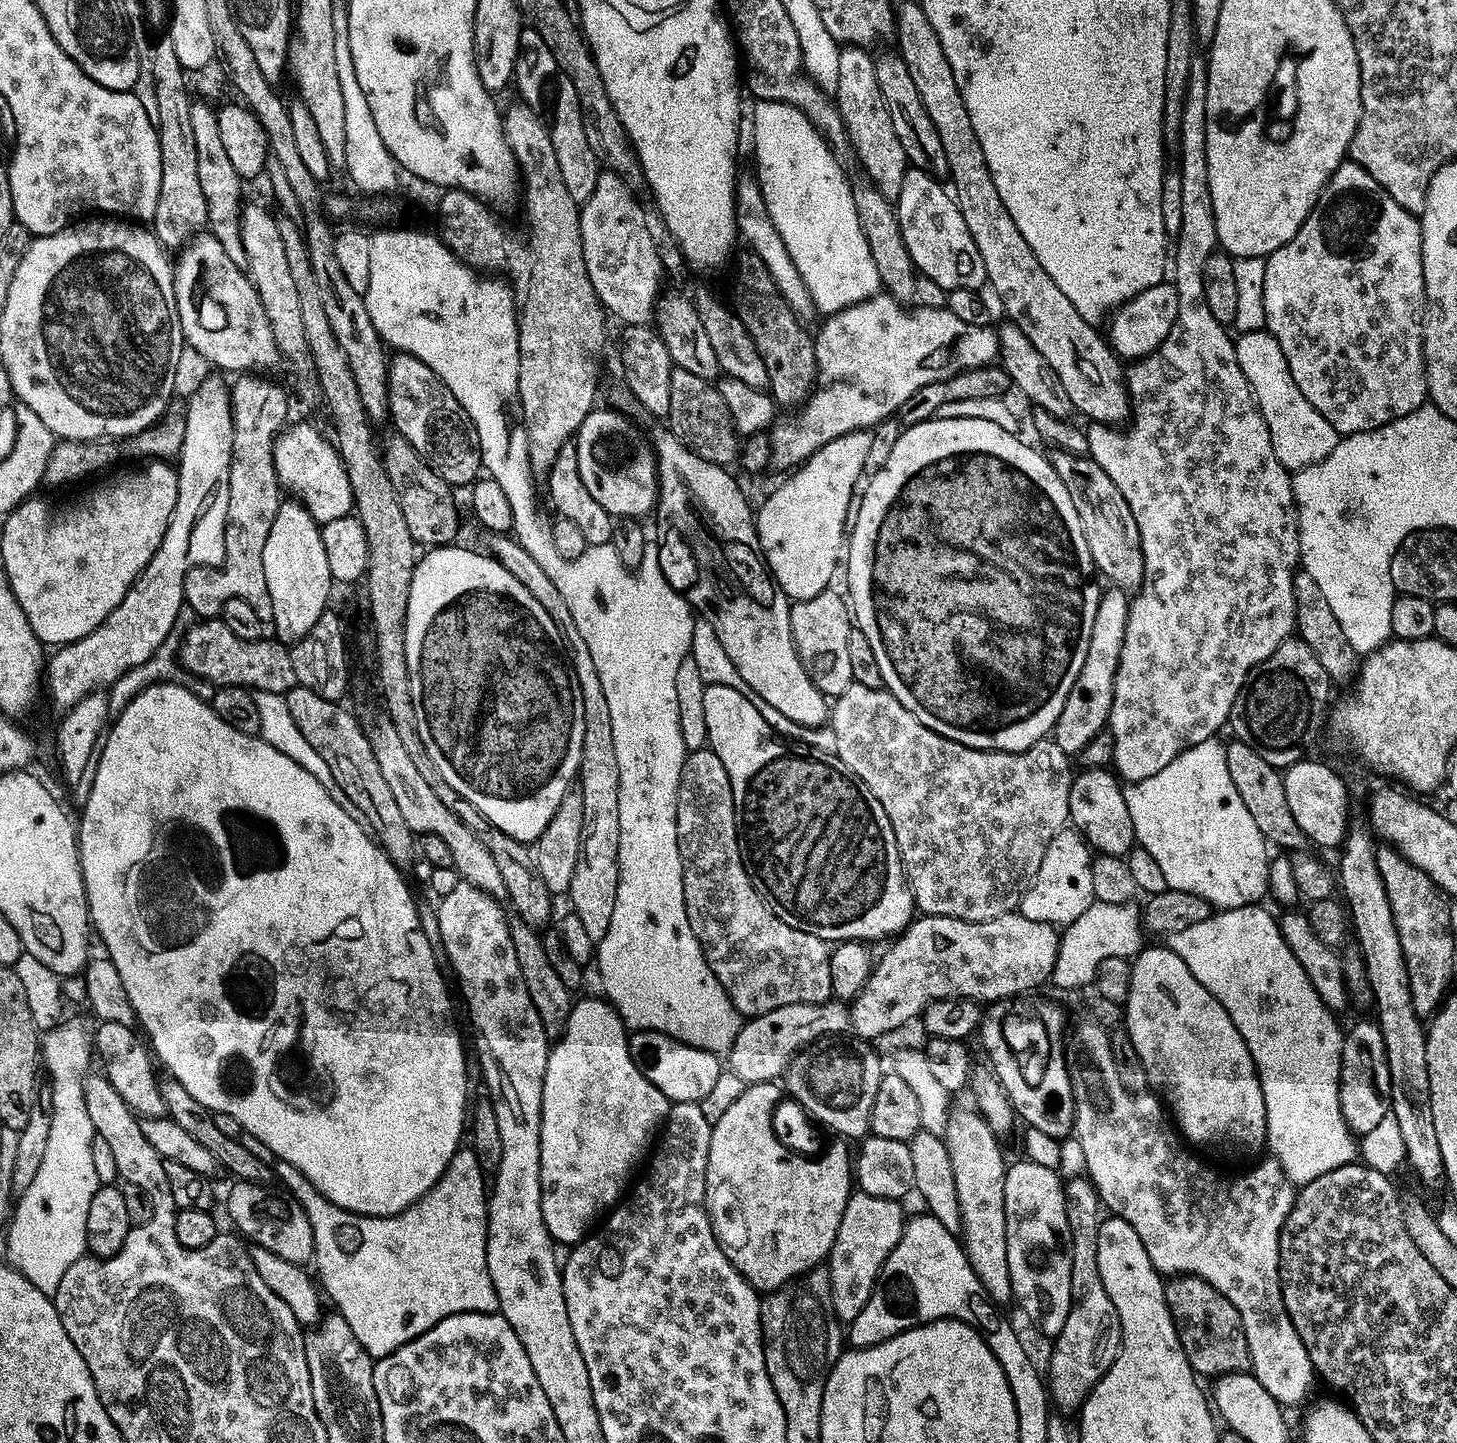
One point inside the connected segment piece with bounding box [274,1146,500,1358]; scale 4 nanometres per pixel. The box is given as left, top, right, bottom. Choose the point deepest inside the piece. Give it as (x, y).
(392, 1277)

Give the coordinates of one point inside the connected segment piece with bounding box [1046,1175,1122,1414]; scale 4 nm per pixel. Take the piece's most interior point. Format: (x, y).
(1089, 1344)

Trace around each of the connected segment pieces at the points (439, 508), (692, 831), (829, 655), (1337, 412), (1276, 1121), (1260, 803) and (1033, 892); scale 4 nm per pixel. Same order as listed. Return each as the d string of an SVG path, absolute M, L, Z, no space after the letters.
M392 434L382 444L382 459L390 486L394 486L394 494L398 494L398 506L402 506L402 518L406 518L410 538L414 538L420 546L451 545L460 528L460 520L456 514L456 504L452 501L453 489L450 485L399 434Z
M705 746L697 752L688 752L684 757L682 774L678 782L678 798L676 799L676 829L678 830L678 850L682 858L682 890L684 891L684 905L686 906L686 918L690 922L690 930L700 939L704 945L704 957L710 966L710 970L718 978L718 982L728 992L732 1005L736 1007L741 1017L751 1018L761 1016L770 1010L778 1010L778 1006L790 1006L791 1004L823 1004L833 999L832 975L830 974L830 948L825 941L820 940L814 934L806 934L802 930L794 930L782 922L768 909L768 903L761 898L758 890L752 885L748 876L748 865L740 843L740 833L736 827L736 807L734 806L734 790L730 786L730 774L726 774L726 766L722 766L722 758L714 754L712 749Z
M829 586L814 594L814 598L795 601L790 607L790 630L794 646L806 674L814 686L826 698L835 698L853 684L850 668L850 636L854 629L854 620L850 615L850 604L843 595Z
M1345 162L1334 170L1328 180L1328 185L1320 192L1318 202L1312 212L1302 222L1298 234L1290 238L1278 250L1274 250L1264 260L1266 278L1262 286L1262 298L1266 306L1264 328L1282 346L1282 354L1286 354L1286 366L1290 366L1290 374L1306 394L1306 402L1334 426L1337 434L1349 432L1369 432L1375 428L1386 426L1414 410L1418 410L1429 399L1428 379L1424 369L1424 322L1426 319L1426 297L1424 295L1424 271L1422 270L1422 234L1420 233L1419 219L1413 213L1402 210L1374 178L1362 166Z
M1254 903L1217 911L1198 925L1191 924L1186 930L1172 933L1166 944L1190 966L1198 982L1222 1002L1226 1014L1230 1014L1234 1026L1238 1026L1238 1034L1242 1034L1254 1058L1262 1098L1266 1102L1267 1151L1272 1151L1269 1152L1271 1159L1280 1163L1292 1184L1303 1186L1357 1159L1358 1140L1348 1128L1346 1118L1342 1118L1338 1098L1344 1032L1336 1025L1337 1017L1332 1009L1325 1006L1318 990L1314 990L1306 970L1302 970L1302 962L1294 958L1282 938L1277 917L1260 907L1264 906Z
M1232 738L1226 744L1226 760L1230 770L1230 776L1234 786L1238 786L1238 794L1242 797L1242 803L1246 810L1250 810L1258 830L1262 830L1264 839L1269 845L1281 844L1284 850L1300 850L1305 847L1306 837L1302 826L1294 820L1294 814L1290 812L1290 805L1286 802L1286 790L1281 769L1276 768L1257 748L1252 748L1246 742Z
M1066 826L1054 838L1050 838L1050 846L1046 846L1046 854L1042 858L1042 866L1038 866L1038 874L1032 887L1026 890L1018 909L1021 916L1034 922L1046 922L1053 926L1073 924L1096 900L1094 894L1094 874L1092 873L1093 849L1081 833L1075 828Z

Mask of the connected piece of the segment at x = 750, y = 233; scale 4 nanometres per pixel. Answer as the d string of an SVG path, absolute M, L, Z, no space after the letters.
M753 174L737 175L736 183L736 225L739 235L750 244L749 248L753 255L762 259L763 264L770 272L770 276L778 286L779 292L786 302L791 306L801 321L809 322L814 316L817 317L818 311L816 303L810 296L810 292L805 282L802 281L802 276L798 272L798 268L794 265L794 260L790 258L786 244L782 241L781 235L778 234L777 228L773 224L773 220L766 210L765 199L762 198L762 192L759 184L759 179Z

